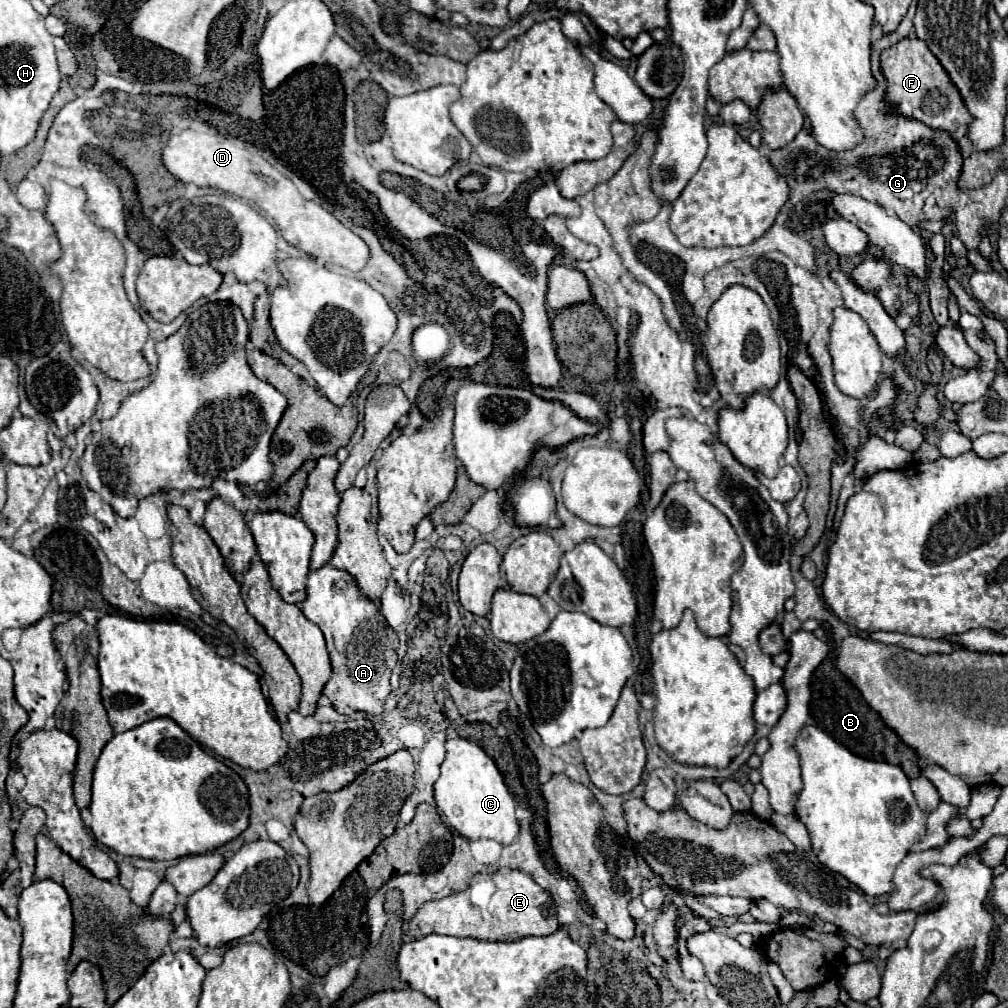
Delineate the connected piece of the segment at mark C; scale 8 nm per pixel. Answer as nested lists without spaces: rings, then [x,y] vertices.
[[[456,738],[446,742],[446,760],[442,762],[442,772],[440,778],[434,784],[434,798],[440,808],[440,812],[446,816],[446,824],[452,826],[456,832],[460,832],[468,840],[478,840],[478,838],[490,838],[500,844],[512,844],[514,838],[518,836],[518,820],[516,820],[516,802],[508,786],[504,784],[504,778],[494,764],[494,760],[474,742],[466,738]]]

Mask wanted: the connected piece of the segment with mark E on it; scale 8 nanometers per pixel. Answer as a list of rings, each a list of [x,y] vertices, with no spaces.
[[[522,870],[476,874],[464,892],[426,902],[410,920],[408,936],[418,940],[428,934],[472,936],[478,940],[518,940],[524,936],[548,936],[558,930],[556,904],[534,878]]]

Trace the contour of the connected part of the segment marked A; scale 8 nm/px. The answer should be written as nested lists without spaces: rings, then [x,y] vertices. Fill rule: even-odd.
[[[330,564],[320,570],[312,570],[306,582],[306,600],[302,612],[312,620],[326,638],[328,654],[332,660],[332,678],[324,686],[324,694],[340,714],[352,714],[356,710],[372,716],[384,712],[384,700],[390,694],[390,672],[396,666],[396,650],[399,639],[396,632],[386,624],[374,602],[366,600],[354,578]],[[366,620],[366,628],[360,624]]]

